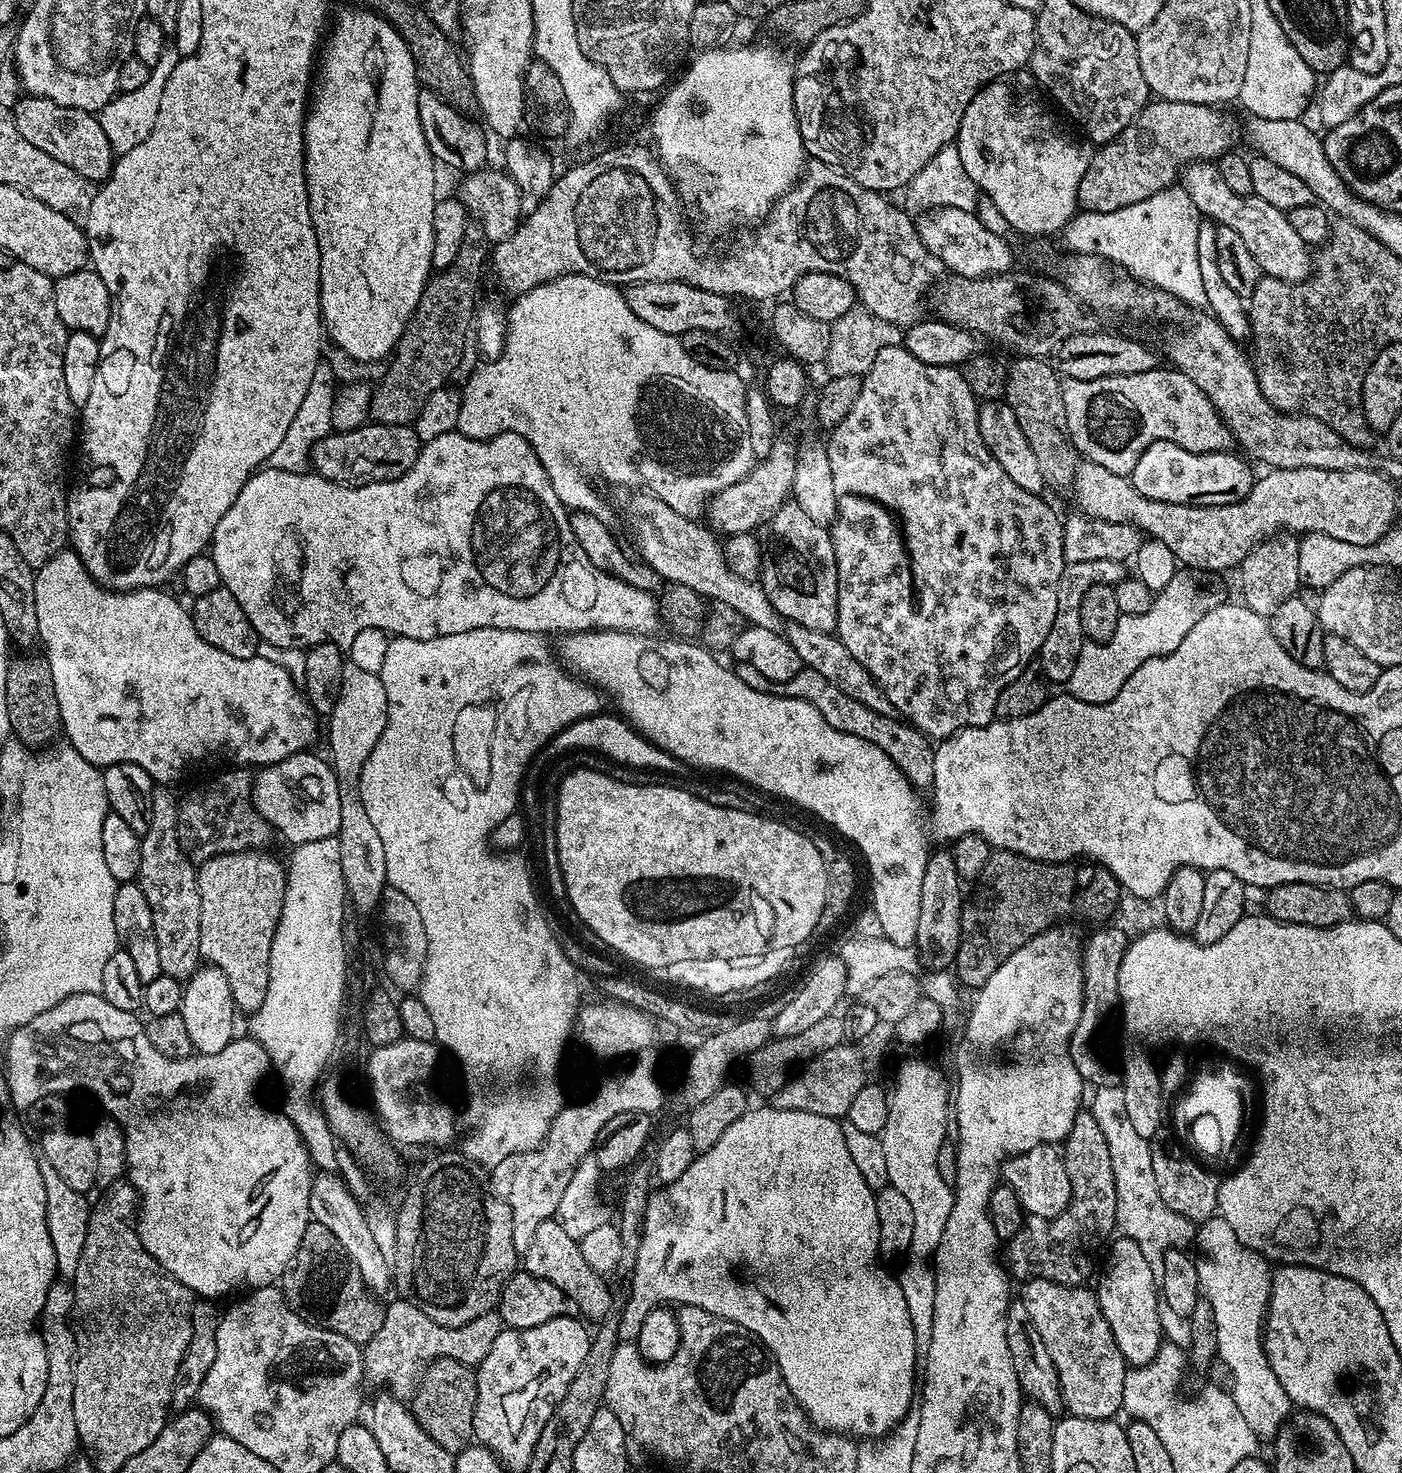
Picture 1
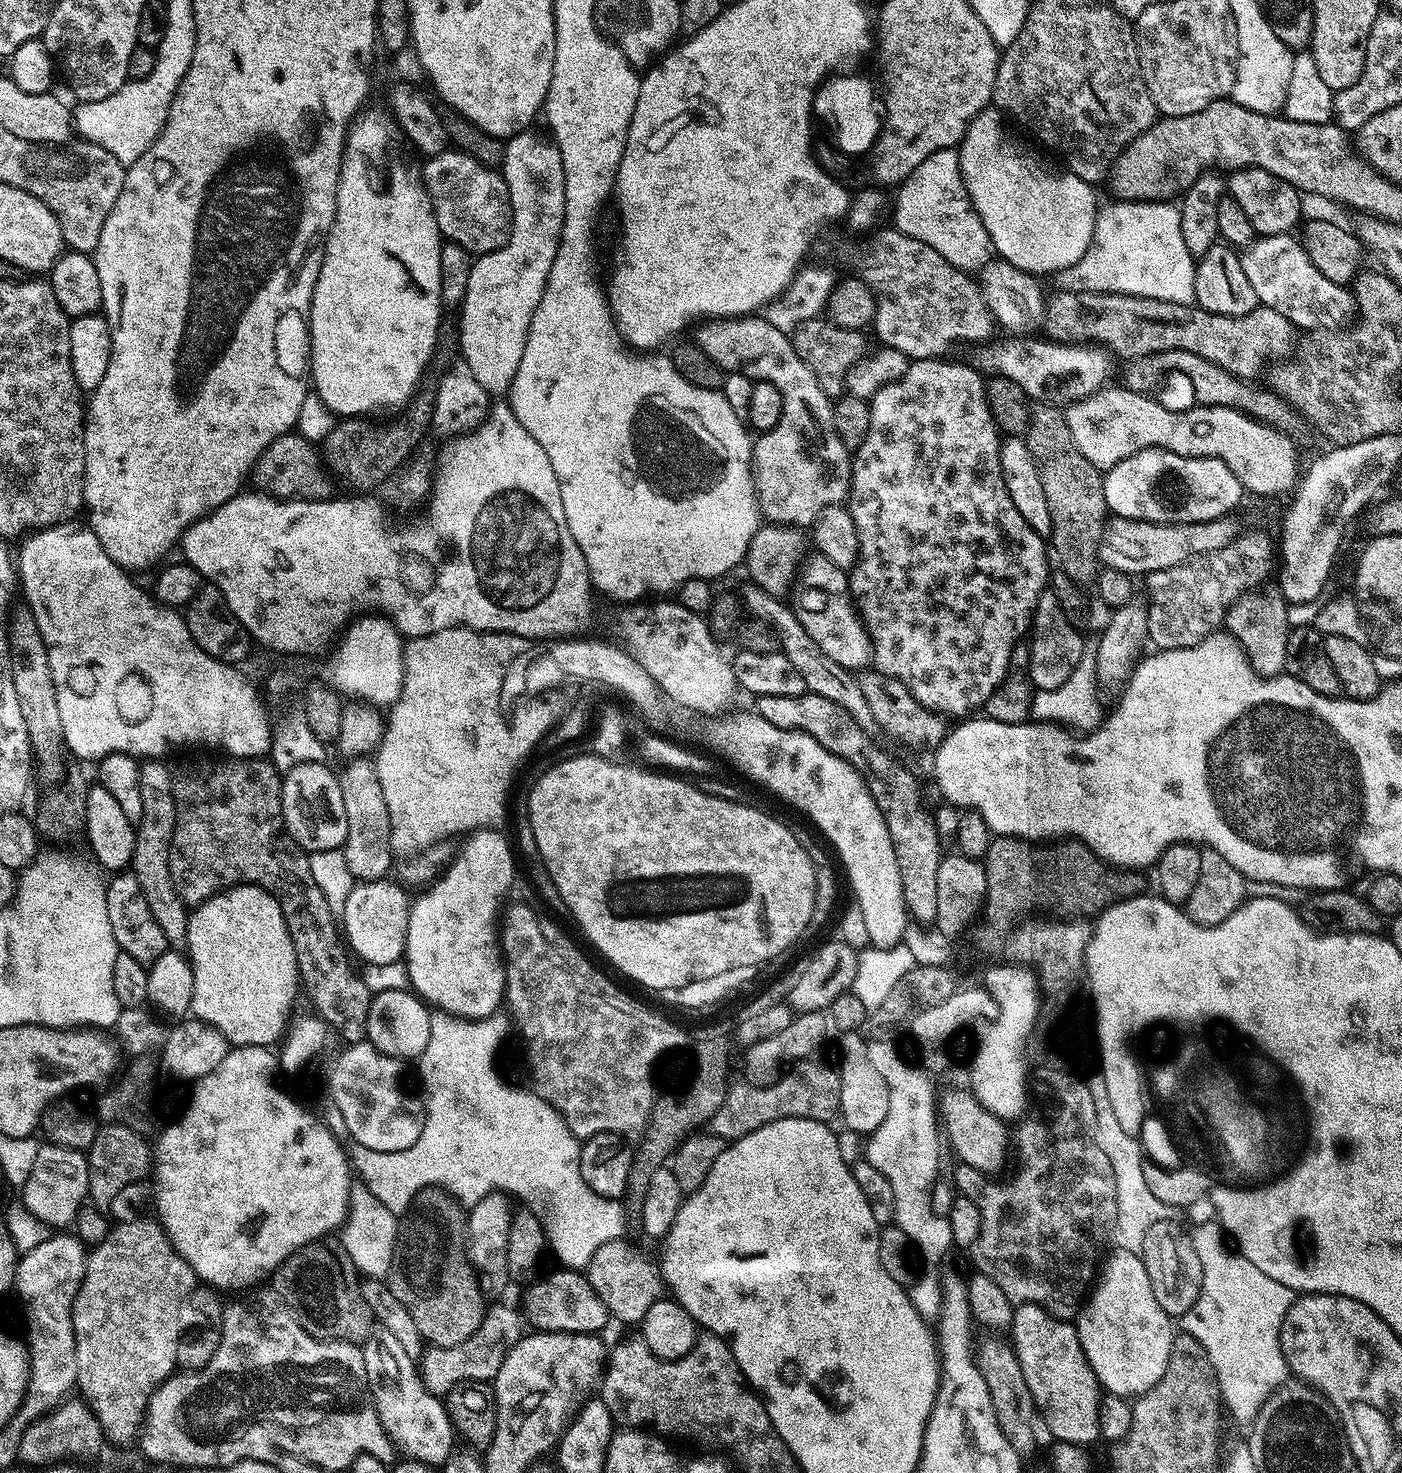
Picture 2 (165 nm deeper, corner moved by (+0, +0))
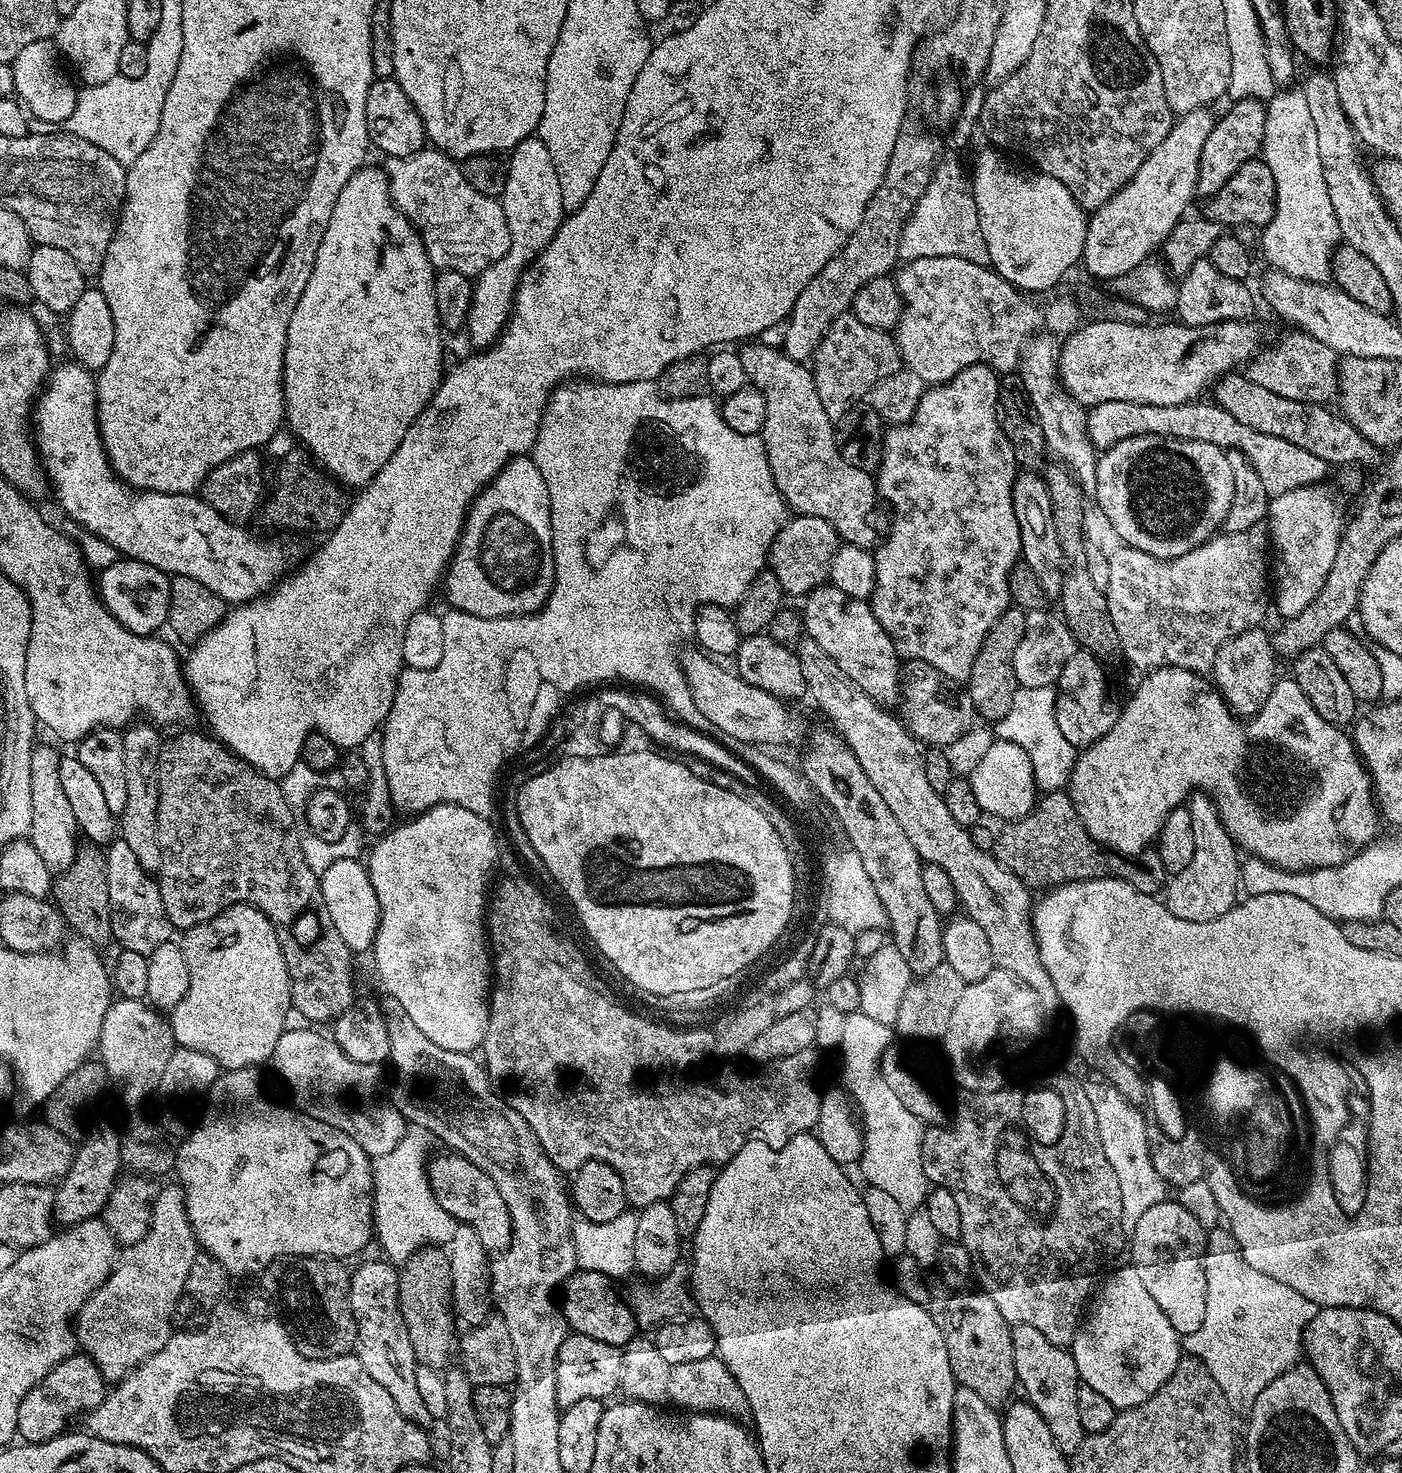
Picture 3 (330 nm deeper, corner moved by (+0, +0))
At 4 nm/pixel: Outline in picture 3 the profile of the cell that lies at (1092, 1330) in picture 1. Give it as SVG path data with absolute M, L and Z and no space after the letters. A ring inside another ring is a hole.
M1025 1324L1011 1325L1014 1346L1014 1367L1017 1371L1019 1387L1029 1404L1032 1404L1046 1418L1054 1442L1065 1454L1075 1452L1085 1438L1082 1422L1078 1420L1078 1390L1081 1386L1078 1366L1067 1347L1050 1342L1034 1330L1034 1326Z

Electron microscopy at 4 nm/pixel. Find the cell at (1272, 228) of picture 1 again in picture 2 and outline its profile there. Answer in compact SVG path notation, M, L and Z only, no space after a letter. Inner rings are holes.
M1291 235L1262 236L1253 239L1247 248L1239 253L1242 264L1242 271L1246 274L1247 281L1253 286L1259 303L1270 310L1278 310L1282 318L1286 318L1297 329L1315 330L1317 328L1335 329L1343 325L1348 315L1354 312L1354 296L1343 284L1330 282L1314 262L1306 254L1303 243L1299 239L1291 240Z

